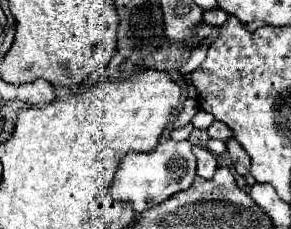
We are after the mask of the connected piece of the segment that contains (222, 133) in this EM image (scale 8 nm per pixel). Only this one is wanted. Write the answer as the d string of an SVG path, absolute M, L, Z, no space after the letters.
M214 121L210 127L208 127L208 135L212 137L212 139L220 139L220 141L230 141L234 135L230 133L230 129L228 129L228 125L224 125L222 121Z

